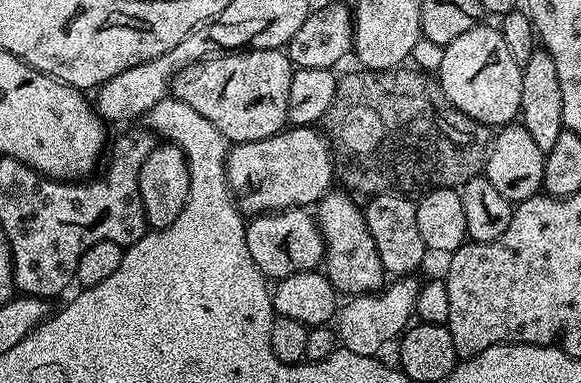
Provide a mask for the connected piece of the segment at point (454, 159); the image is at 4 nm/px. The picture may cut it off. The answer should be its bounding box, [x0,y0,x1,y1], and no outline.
[320,66,491,198]

